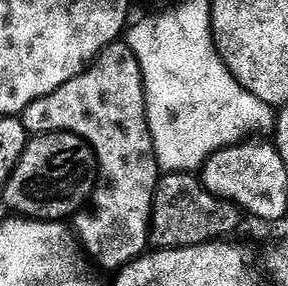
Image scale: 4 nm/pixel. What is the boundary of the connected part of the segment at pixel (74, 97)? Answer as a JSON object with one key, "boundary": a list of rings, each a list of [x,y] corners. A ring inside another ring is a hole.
{"boundary":[[[110,44],[86,71],[36,101],[33,112],[35,133],[71,132],[94,152],[98,189],[91,194],[90,205],[72,223],[83,253],[95,265],[111,270],[137,260],[150,244],[150,219],[160,169],[146,117],[144,78],[130,45]],[[126,112],[134,123],[127,128]]]}

